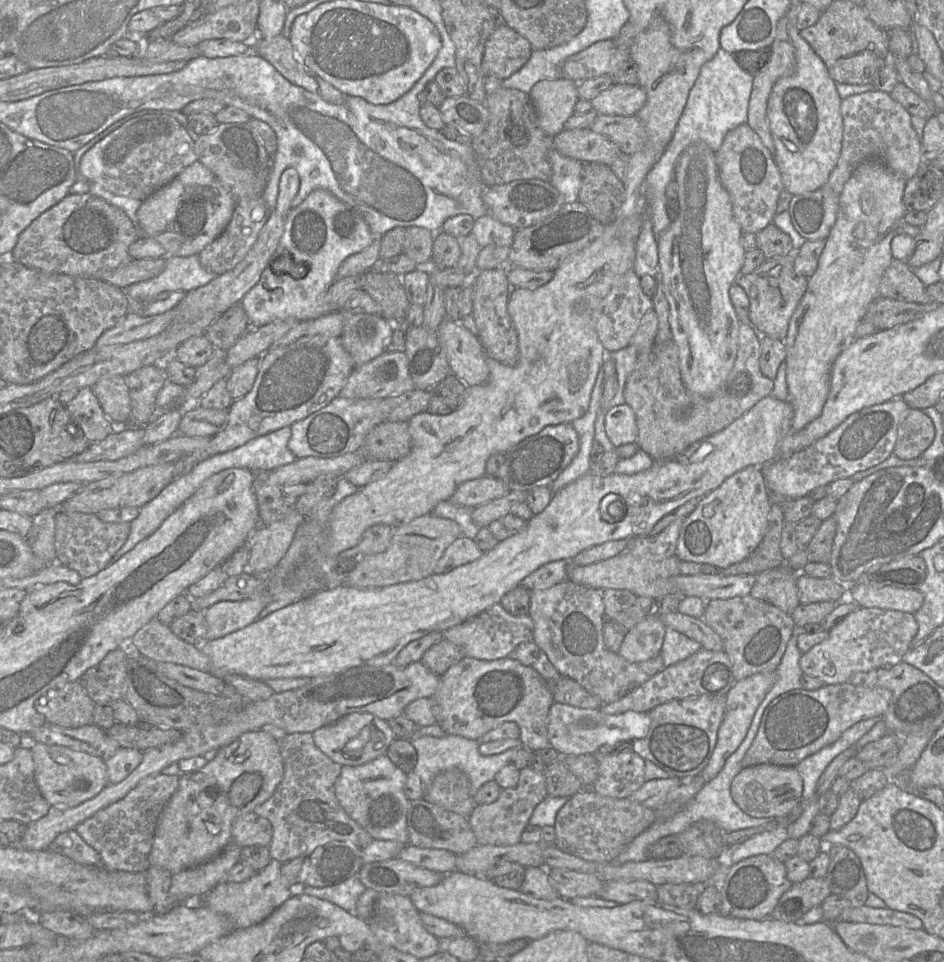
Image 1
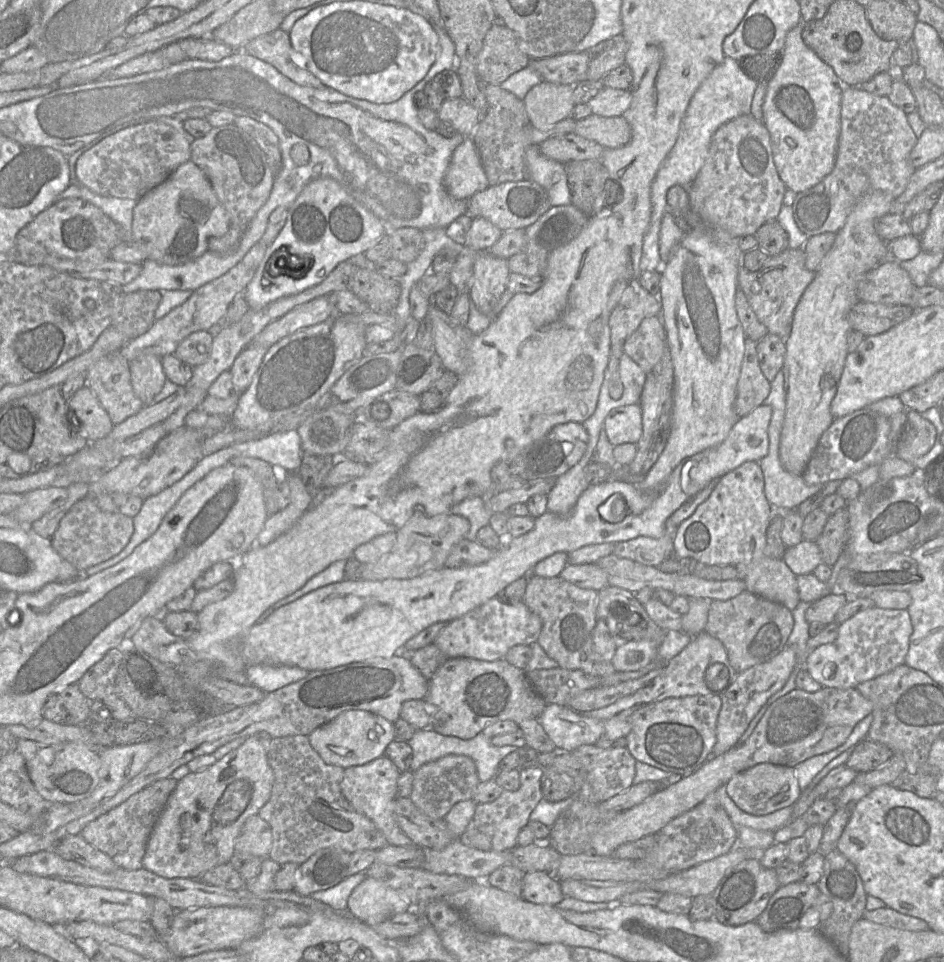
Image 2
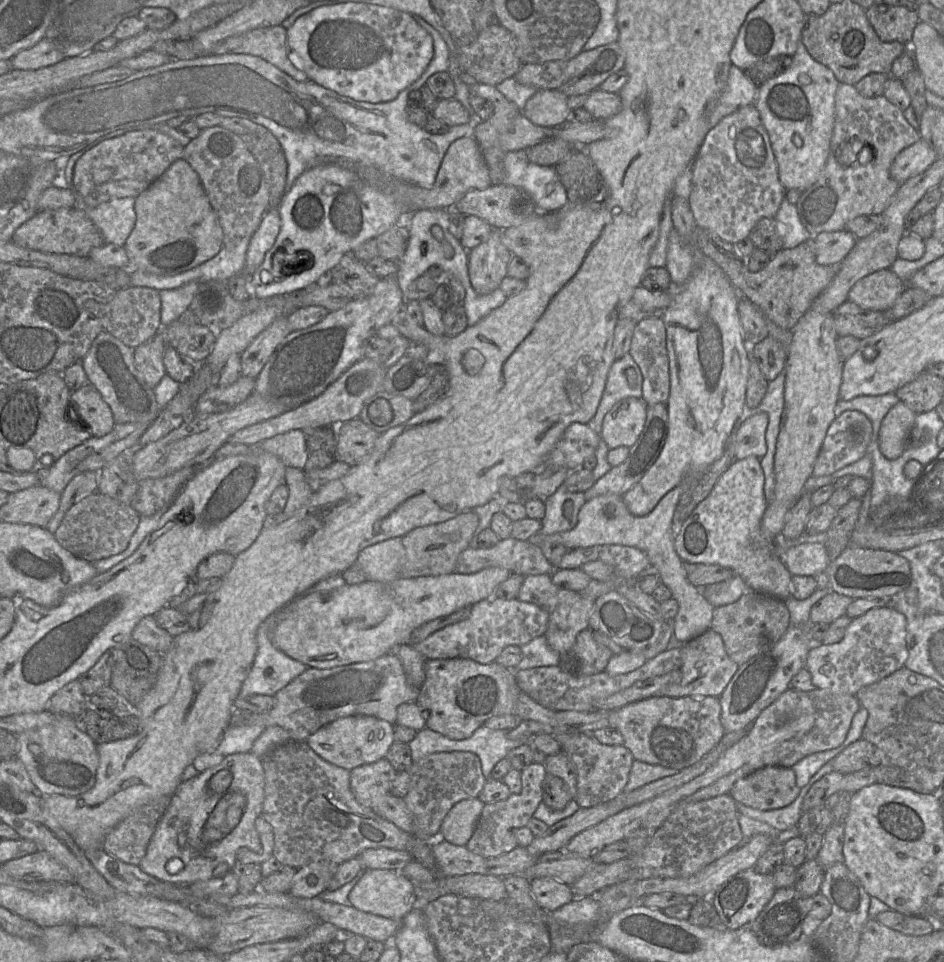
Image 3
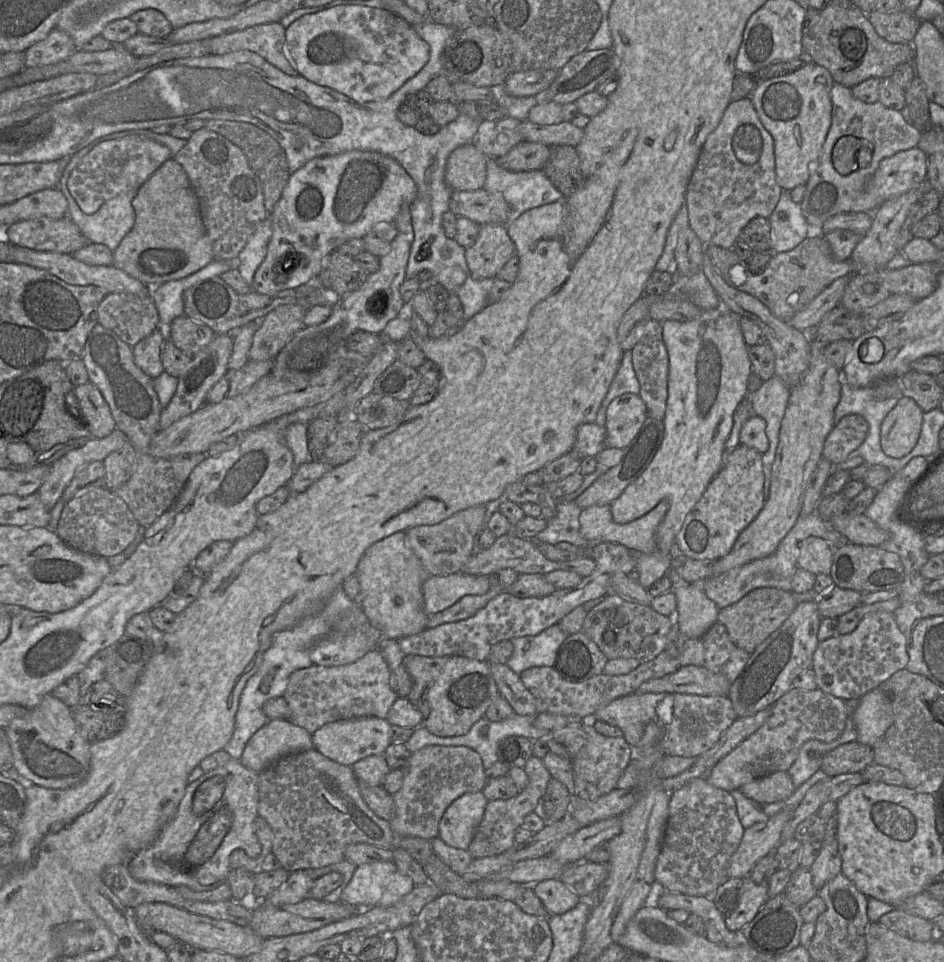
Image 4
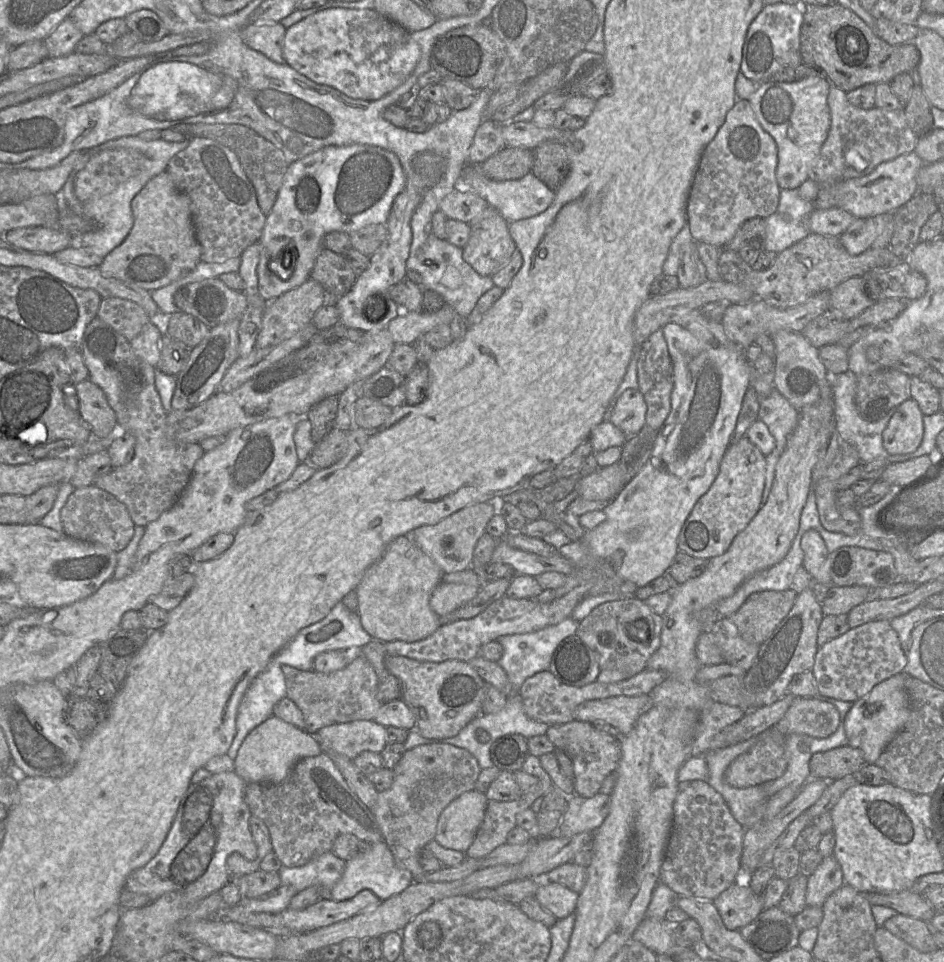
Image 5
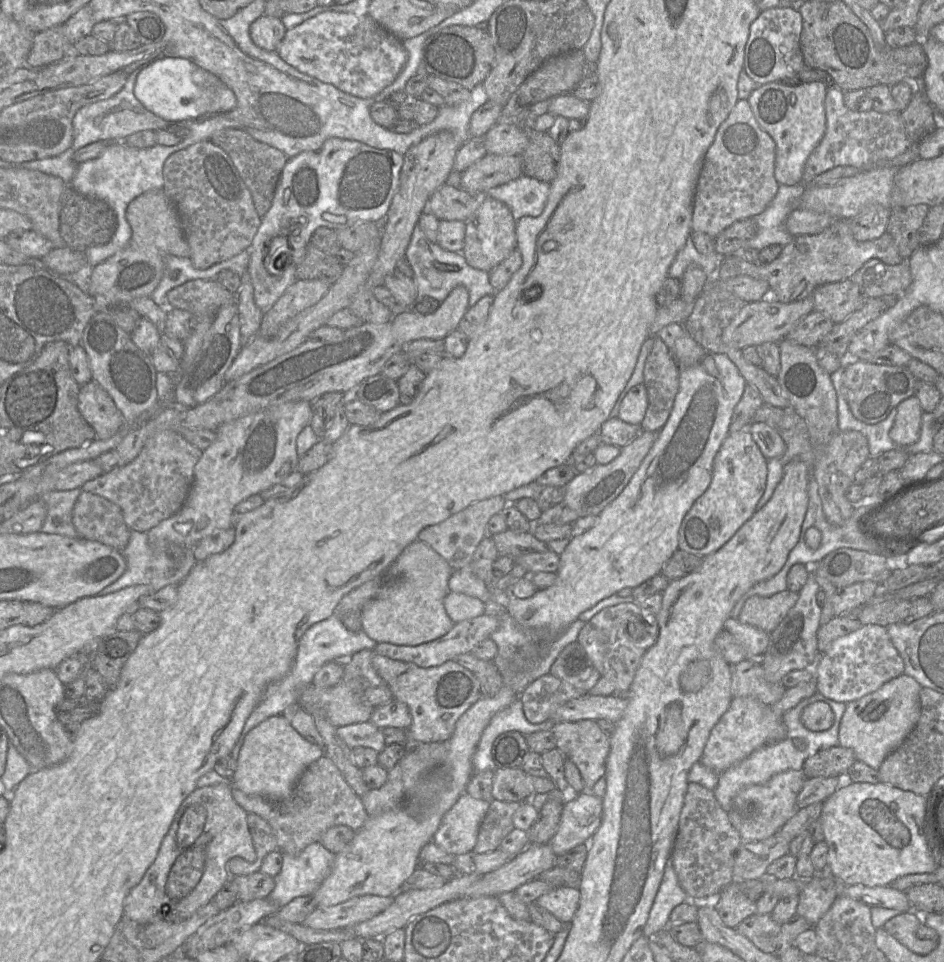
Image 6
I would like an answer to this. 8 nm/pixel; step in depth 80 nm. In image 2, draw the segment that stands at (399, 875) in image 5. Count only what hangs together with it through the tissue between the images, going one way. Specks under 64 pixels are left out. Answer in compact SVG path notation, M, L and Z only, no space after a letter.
M370 877L356 886L348 898L350 913L371 928L411 908L404 893Z

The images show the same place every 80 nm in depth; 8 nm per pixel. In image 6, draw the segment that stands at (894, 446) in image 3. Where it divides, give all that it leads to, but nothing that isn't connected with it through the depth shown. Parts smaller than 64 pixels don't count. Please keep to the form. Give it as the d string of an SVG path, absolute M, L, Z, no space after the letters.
M911 396L897 406L897 415L889 431L889 437L900 446L907 446L919 440L923 410L916 396Z

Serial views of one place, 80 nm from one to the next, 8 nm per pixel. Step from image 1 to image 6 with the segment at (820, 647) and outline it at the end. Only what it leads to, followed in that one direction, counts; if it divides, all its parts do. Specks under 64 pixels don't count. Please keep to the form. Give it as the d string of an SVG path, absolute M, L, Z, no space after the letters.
M877 624L863 625L833 641L813 667L817 691L829 699L846 704L878 690L886 682L902 675L904 669L904 660L894 647L887 628Z

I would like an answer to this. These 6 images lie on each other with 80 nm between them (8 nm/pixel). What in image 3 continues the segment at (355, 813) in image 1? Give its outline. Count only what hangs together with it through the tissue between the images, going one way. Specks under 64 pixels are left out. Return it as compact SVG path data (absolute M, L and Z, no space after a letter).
M384 757L350 770L350 787L362 806L373 809L382 797L391 794L390 787L396 774L397 771Z

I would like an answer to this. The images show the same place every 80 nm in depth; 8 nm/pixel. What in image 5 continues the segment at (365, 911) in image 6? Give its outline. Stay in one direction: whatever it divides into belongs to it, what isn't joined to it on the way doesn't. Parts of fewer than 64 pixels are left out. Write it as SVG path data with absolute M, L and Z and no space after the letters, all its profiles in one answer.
M363 890L344 901L319 899L302 910L287 908L279 915L295 934L308 933L351 918L382 901L370 890Z

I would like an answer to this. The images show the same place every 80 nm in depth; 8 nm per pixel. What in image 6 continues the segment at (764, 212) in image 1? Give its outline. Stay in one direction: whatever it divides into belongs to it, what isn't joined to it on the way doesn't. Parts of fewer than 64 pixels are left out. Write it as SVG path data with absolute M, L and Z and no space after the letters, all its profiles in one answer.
M738 99L705 154L694 194L692 231L716 238L736 221L763 212L780 185L775 179L775 158L775 142L758 125L748 100Z

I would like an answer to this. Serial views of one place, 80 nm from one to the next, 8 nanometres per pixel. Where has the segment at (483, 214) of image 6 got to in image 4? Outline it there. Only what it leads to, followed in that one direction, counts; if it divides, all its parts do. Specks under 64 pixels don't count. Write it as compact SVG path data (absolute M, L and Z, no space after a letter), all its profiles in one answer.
M506 224L481 225L476 242L465 249L465 258L474 280L496 278L516 253Z

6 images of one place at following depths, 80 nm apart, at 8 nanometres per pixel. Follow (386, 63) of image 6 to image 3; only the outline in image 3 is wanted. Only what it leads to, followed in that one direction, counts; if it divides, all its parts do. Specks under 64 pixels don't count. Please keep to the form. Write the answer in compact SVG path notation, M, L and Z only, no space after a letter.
M348 2L318 7L301 17L287 29L288 58L303 70L308 80L339 95L369 103L389 102L414 83L434 56L432 36L406 12L374 4Z

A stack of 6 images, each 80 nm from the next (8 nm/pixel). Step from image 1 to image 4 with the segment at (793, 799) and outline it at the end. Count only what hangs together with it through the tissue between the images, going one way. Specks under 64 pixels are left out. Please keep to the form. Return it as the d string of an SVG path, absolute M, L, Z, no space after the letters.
M787 771L771 773L739 788L747 798L761 806L784 801L793 794L795 789Z

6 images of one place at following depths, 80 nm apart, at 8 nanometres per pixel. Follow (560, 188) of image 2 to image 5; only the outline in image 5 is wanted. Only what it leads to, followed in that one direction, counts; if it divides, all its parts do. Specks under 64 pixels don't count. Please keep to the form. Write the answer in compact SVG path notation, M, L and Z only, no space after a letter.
M466 165L461 177L462 187L470 189L496 209L506 220L514 222L544 212L554 201L555 192L532 173L517 180L494 181L478 165Z

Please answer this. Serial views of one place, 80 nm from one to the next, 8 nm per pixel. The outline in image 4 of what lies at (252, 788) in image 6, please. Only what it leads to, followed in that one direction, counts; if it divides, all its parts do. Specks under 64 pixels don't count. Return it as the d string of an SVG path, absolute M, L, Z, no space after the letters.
M269 719L249 739L239 761L260 773L282 756L312 748L312 736L305 729L288 719Z

